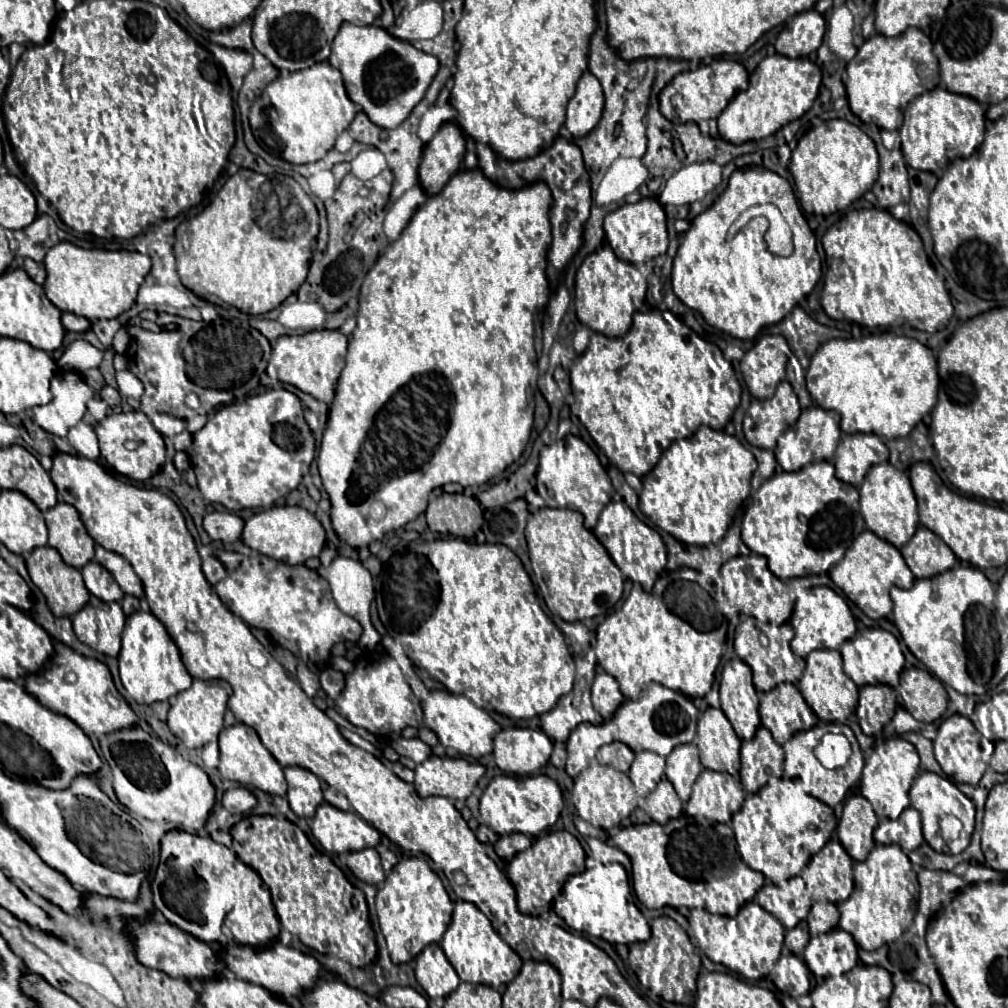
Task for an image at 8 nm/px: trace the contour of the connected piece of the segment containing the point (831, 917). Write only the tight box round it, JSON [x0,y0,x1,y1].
[808,903,840,935]

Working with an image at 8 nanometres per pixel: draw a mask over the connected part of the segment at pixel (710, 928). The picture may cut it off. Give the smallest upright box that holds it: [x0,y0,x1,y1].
[690,901,784,981]

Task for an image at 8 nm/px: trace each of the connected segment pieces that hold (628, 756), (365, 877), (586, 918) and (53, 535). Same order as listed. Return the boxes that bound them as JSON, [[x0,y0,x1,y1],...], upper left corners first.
[[596,743,634,773],[346,849,386,885],[554,863,650,943],[44,503,94,569]]

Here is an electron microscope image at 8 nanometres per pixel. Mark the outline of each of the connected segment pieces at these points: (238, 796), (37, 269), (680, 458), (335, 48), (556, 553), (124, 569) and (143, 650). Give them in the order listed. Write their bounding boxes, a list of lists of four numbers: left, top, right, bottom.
[[222,787,256,815],[24,259,46,285],[638,427,758,545],[328,23,440,129],[526,509,624,621],[96,545,144,599],[118,611,192,705]]

